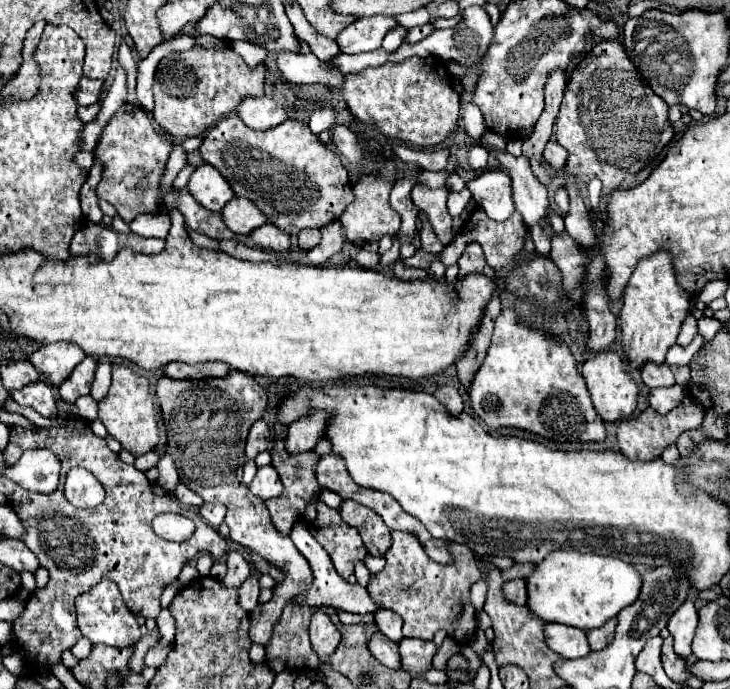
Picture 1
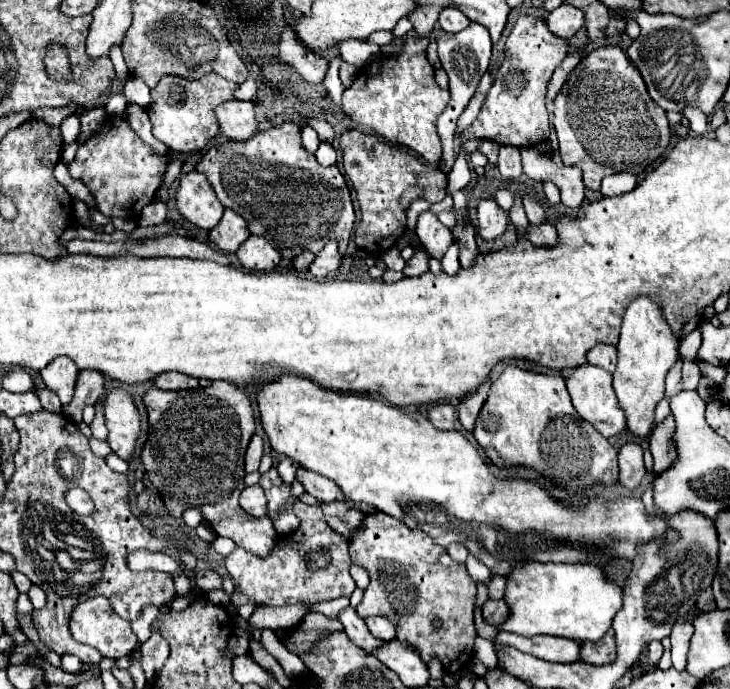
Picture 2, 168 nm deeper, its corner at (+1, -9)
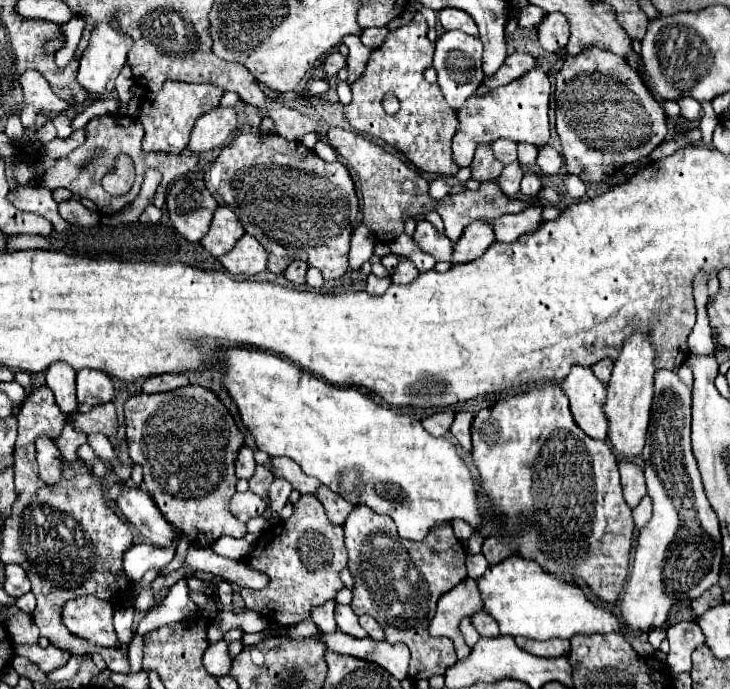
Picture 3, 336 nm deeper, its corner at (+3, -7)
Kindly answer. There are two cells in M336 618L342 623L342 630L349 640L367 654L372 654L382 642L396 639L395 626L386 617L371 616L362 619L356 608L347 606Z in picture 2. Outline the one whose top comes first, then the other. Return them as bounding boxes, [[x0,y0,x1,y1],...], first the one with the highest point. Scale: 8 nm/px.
[[336,606,382,654],[364,616,396,642]]

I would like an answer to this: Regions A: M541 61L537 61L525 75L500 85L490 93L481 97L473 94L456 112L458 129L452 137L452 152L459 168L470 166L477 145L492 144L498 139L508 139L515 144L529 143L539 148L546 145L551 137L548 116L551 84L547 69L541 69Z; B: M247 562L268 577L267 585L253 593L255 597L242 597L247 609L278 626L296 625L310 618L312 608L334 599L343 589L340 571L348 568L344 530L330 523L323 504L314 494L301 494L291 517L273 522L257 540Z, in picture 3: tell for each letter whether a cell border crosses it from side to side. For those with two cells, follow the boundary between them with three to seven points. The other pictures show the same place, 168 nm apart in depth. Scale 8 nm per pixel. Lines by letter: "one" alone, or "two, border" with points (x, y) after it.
A: one
B: one

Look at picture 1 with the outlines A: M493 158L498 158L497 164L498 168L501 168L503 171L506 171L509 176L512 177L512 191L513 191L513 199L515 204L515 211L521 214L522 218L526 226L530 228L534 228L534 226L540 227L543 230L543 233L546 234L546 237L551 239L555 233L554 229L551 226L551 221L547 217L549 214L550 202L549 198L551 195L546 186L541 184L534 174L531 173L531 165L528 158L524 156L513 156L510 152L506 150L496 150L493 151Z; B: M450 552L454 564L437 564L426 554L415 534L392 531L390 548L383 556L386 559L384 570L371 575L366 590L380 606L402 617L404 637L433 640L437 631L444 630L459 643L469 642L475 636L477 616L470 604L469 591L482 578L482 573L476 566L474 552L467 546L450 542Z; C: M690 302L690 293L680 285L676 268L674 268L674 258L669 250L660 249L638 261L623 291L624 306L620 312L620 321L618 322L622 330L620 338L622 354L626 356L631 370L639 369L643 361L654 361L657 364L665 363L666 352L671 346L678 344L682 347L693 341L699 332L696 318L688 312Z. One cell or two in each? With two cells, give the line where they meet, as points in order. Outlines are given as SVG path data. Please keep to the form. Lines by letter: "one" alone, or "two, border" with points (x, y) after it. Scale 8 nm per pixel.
A: one
B: one
C: two, border (688, 312), (678, 330), (676, 336), (677, 343)

